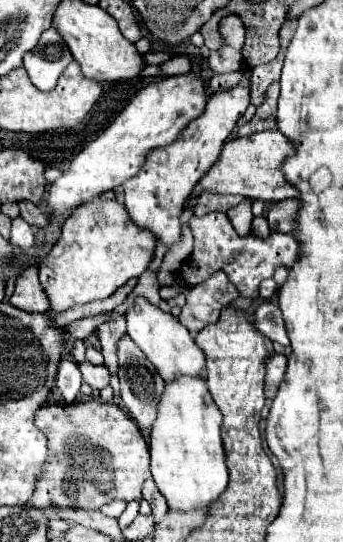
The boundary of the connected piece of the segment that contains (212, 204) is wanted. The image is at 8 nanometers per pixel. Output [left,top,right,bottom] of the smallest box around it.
[194,193,248,217]

